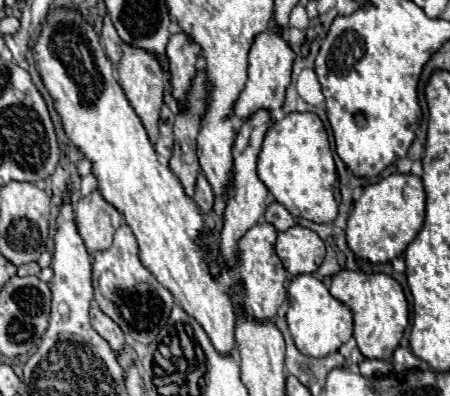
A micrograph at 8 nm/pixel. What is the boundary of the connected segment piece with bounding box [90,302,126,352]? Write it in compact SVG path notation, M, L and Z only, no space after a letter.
M94 302L92 308L90 308L90 320L92 320L94 330L110 344L110 348L112 348L114 352L122 352L122 350L124 350L124 346L126 346L124 332L120 330L120 326L118 326L112 318L108 318L108 316L96 306L96 302Z

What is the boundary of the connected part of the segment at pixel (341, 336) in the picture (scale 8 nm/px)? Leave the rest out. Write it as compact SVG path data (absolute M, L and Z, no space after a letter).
M300 274L290 282L286 322L296 348L312 358L324 358L352 338L352 312L342 302L336 302L326 286L312 274Z

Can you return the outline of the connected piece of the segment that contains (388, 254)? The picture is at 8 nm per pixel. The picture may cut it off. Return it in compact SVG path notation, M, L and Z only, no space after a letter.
M390 174L388 178L366 186L360 200L354 202L346 228L348 248L356 254L356 258L372 264L390 262L396 256L402 256L408 242L412 242L412 238L420 232L420 226L424 224L424 210L426 194L422 180L412 174Z

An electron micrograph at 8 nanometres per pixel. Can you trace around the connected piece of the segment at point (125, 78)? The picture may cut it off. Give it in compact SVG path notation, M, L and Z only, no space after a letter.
M122 44L122 60L118 64L118 82L134 108L136 116L142 120L150 142L154 144L158 140L158 120L160 120L160 108L162 108L162 98L164 98L164 70L152 54L144 50L136 50L128 44Z

